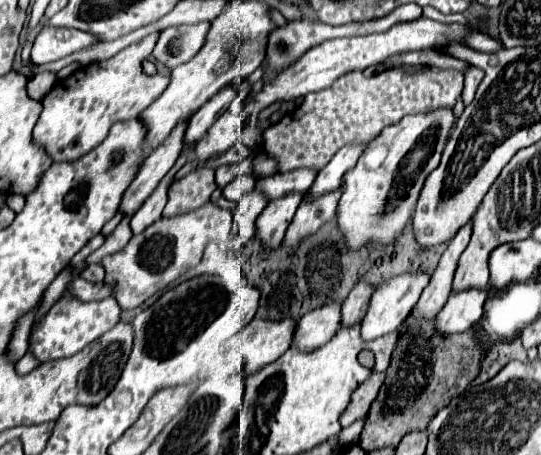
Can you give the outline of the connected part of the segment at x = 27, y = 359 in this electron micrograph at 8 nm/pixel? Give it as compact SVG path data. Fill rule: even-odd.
M27 352L26 356L16 364L16 372L18 374L26 374L26 372L34 370L34 366L40 366L40 360L36 360L30 352Z

